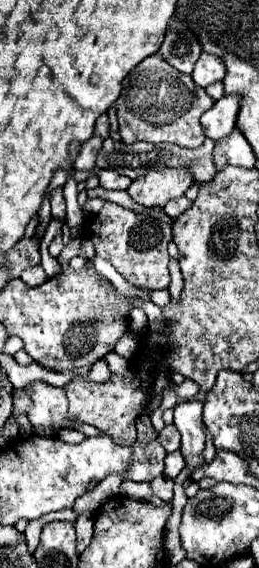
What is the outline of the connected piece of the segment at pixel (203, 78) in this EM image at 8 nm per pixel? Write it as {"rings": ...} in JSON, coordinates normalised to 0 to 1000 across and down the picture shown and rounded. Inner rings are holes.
{"rings":[[[780,93],[749,114],[741,143],[764,153],[803,153],[857,139],[865,139],[865,111],[842,100],[819,100],[811,93]]]}

